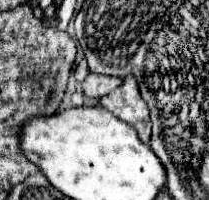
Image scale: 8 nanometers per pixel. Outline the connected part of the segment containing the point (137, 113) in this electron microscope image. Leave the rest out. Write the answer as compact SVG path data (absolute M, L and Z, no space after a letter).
M133 74L123 78L123 84L117 86L113 92L103 96L99 100L101 106L105 106L109 112L113 112L117 118L125 120L133 128L137 128L139 138L143 144L149 144L151 138L151 122L149 122L149 106L141 98L141 92L137 88L137 80Z

